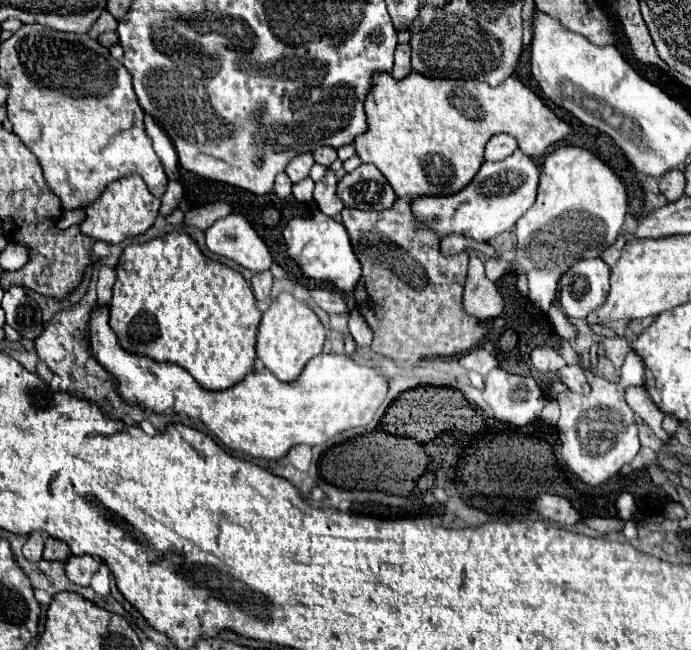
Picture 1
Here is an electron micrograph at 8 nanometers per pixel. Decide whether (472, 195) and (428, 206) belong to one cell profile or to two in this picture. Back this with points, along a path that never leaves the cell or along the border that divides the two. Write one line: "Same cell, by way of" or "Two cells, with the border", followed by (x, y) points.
Same cell, by way of (444, 201), (438, 201)

